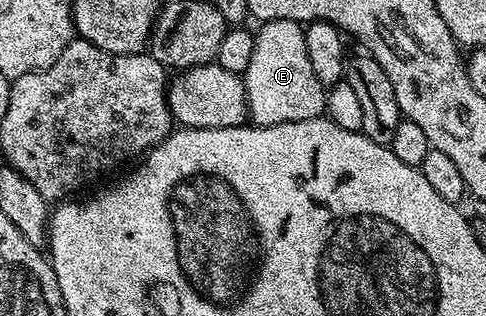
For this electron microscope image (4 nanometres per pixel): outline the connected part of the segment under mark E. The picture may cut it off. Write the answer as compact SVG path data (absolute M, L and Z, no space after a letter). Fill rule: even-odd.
M265 20L255 33L254 54L242 74L253 125L265 128L282 122L302 122L325 115L326 88L314 78L306 54L305 25L298 20Z

